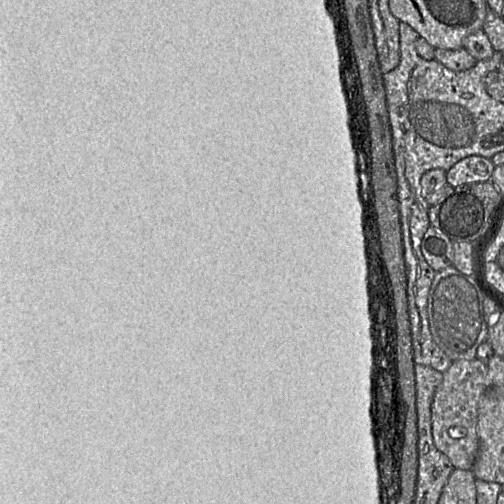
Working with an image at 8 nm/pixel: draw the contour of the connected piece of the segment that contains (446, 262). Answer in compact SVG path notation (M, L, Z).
M430 226L426 231L421 243L421 252L435 272L453 266L453 242L434 227Z

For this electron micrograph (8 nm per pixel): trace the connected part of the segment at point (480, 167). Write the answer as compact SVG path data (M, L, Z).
M469 156L446 171L446 183L452 187L490 181L495 165L491 159Z

